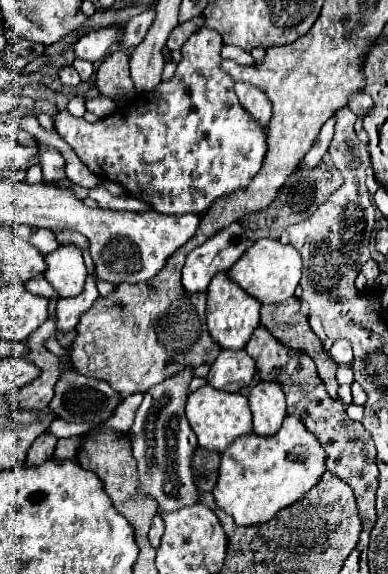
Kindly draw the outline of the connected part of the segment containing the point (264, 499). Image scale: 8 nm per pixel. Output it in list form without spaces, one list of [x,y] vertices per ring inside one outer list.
[[[286,416],[276,434],[244,434],[222,452],[220,476],[212,494],[236,526],[264,524],[282,508],[308,496],[308,490],[312,490],[326,472],[326,458],[328,456],[324,454],[324,448],[320,448],[320,442],[316,442],[316,436],[296,416]]]

